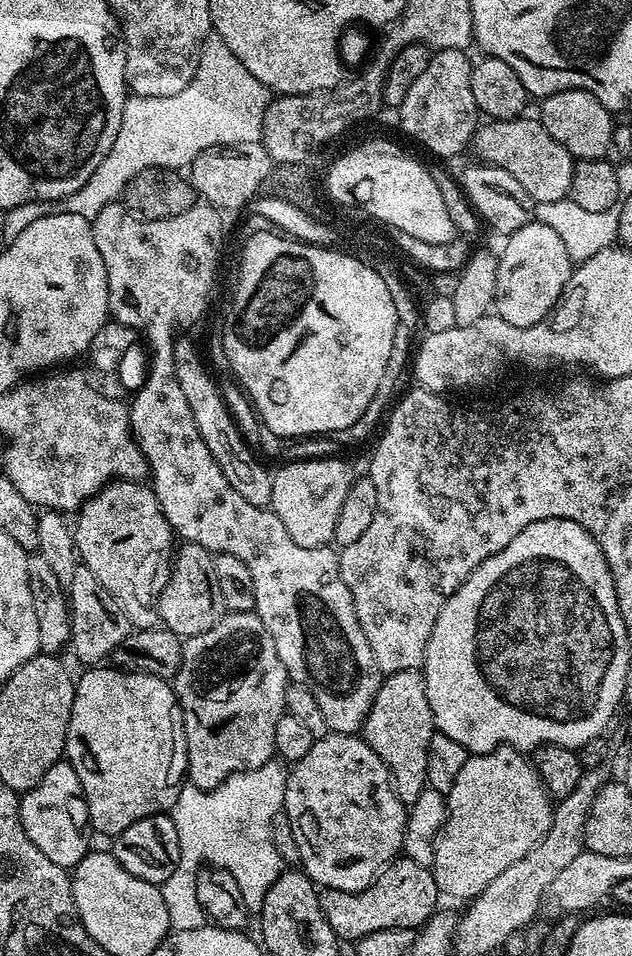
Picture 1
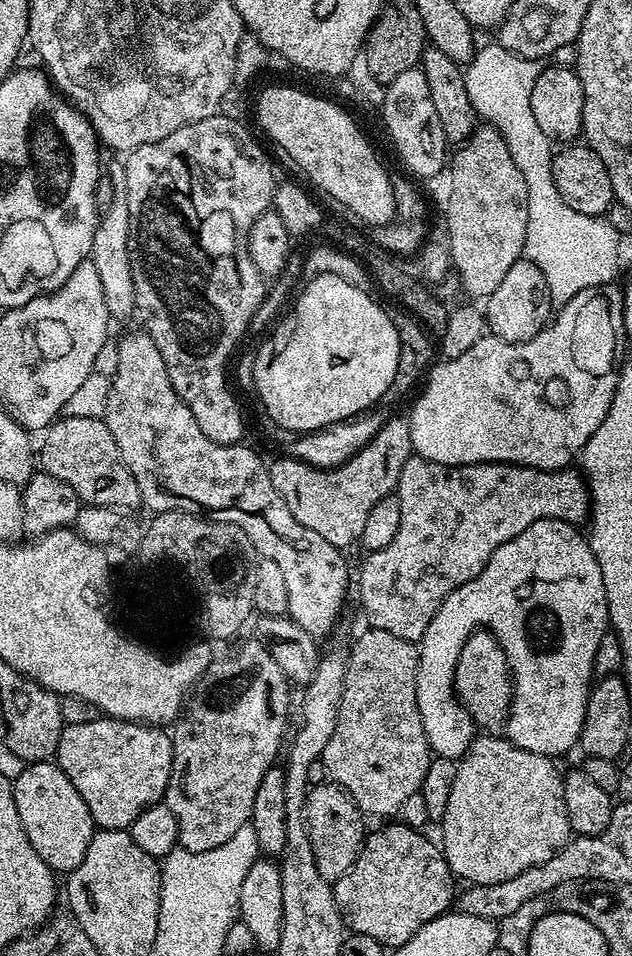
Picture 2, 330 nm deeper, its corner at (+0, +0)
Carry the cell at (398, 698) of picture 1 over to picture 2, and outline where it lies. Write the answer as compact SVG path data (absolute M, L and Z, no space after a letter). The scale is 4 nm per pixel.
M369 627L367 631L353 642L352 653L347 653L338 722L334 726L334 734L330 734L330 742L326 742L322 759L327 775L351 796L361 813L369 817L395 817L402 802L406 802L410 794L420 791L428 763L434 758L428 747L416 697L420 649L413 641L386 634L386 630Z

